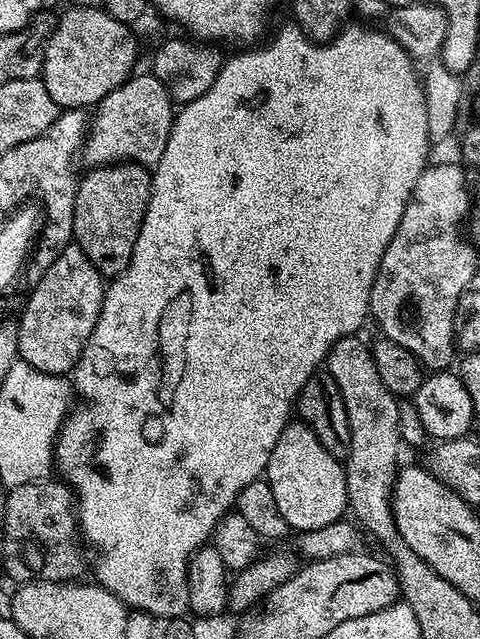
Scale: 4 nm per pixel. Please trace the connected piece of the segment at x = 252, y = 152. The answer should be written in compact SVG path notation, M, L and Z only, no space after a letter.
M285 25L273 38L269 45L262 49L249 47L246 53L237 53L234 57L224 58L219 75L215 75L215 83L207 87L207 91L199 99L184 102L176 110L171 135L167 139L167 151L163 151L163 159L152 166L151 199L147 203L147 211L143 215L143 223L139 231L139 239L135 243L135 251L131 255L131 263L119 274L108 282L103 299L103 307L99 319L95 323L95 331L91 331L91 339L87 339L87 347L83 347L83 355L79 355L79 363L73 368L71 374L71 389L81 402L70 408L65 422L57 433L57 440L53 443L53 460L55 469L63 478L66 485L73 490L75 512L79 526L80 536L84 544L97 552L97 577L96 584L121 598L130 610L141 609L141 613L148 615L152 609L177 609L177 601L188 599L188 569L192 547L204 546L210 540L211 534L222 517L236 506L239 491L247 487L247 483L258 480L264 474L267 463L271 459L271 451L275 451L275 443L291 420L295 409L295 402L303 383L311 379L311 375L324 366L326 357L329 356L331 347L341 337L352 337L358 332L357 328L364 323L365 317L370 316L369 296L371 287L375 283L375 275L379 271L379 263L383 259L383 251L391 243L395 235L395 227L399 227L399 219L403 219L403 211L419 175L430 164L429 152L431 146L428 139L428 111L425 106L425 92L419 73L413 70L414 58L410 57L388 32L377 29L368 29L365 25L349 25L338 37L330 39L326 45L312 45L305 38L305 33L297 25Z

